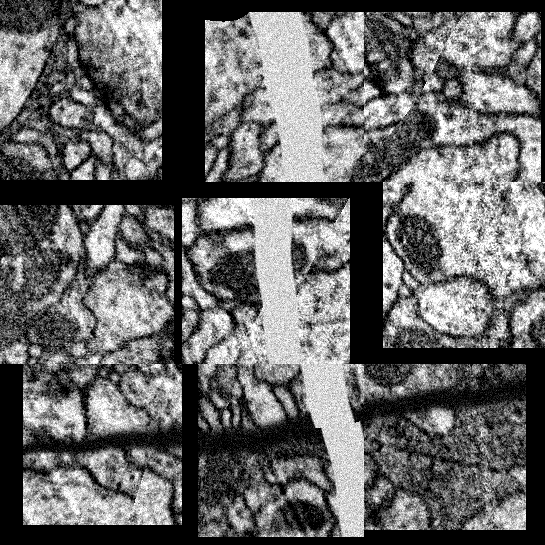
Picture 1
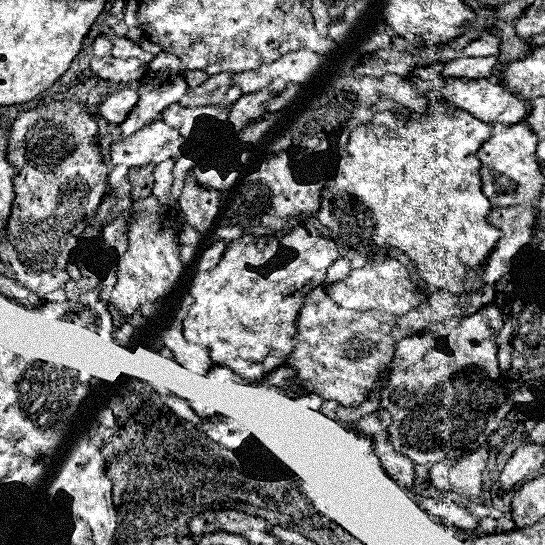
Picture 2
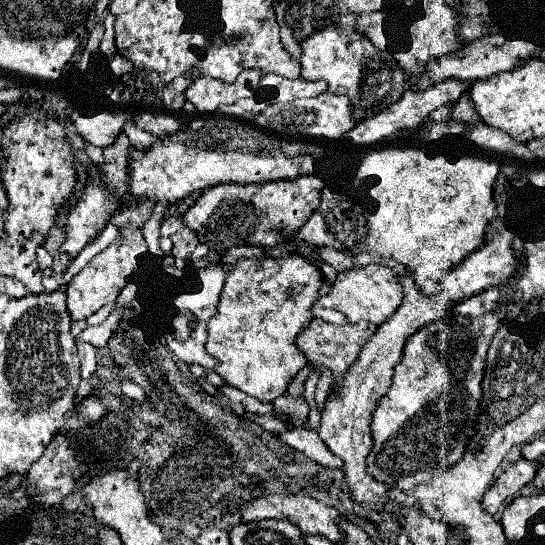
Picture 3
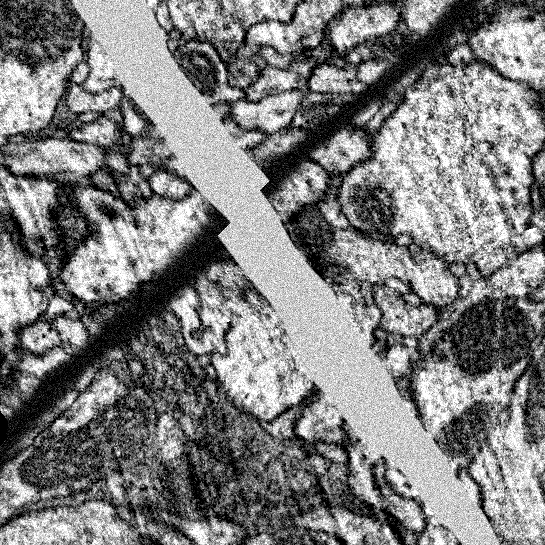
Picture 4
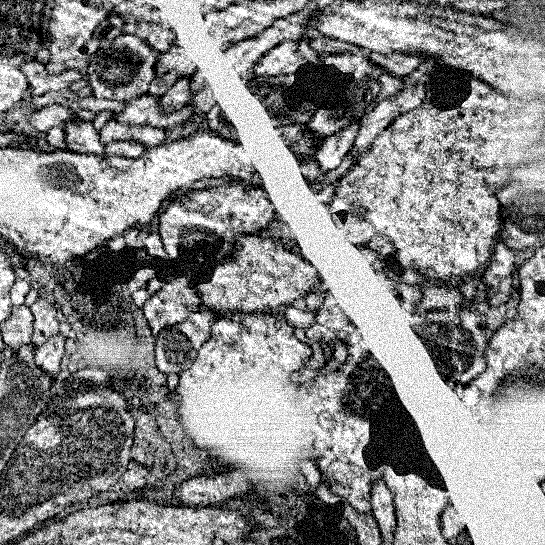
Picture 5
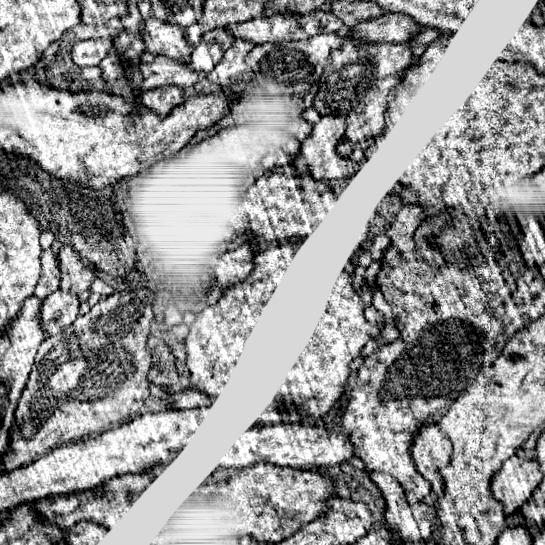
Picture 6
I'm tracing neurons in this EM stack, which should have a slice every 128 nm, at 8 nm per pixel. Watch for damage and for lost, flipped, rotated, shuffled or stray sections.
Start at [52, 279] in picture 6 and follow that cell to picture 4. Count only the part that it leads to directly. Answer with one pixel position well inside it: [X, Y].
[37, 339]

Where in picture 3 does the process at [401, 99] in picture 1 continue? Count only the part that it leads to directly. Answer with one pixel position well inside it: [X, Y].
[330, 116]

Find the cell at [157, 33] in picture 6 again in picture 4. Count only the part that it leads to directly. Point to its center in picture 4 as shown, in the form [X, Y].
[274, 114]

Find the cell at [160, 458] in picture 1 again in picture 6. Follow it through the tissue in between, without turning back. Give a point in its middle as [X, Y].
[85, 538]

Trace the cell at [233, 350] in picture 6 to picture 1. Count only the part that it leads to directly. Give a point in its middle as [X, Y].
[321, 320]

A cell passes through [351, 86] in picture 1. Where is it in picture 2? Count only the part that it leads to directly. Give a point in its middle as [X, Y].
[299, 67]

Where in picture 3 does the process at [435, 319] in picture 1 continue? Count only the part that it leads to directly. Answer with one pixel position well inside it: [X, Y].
[371, 293]

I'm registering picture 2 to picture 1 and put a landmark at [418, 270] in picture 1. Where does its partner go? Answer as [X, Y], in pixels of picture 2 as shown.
[359, 261]

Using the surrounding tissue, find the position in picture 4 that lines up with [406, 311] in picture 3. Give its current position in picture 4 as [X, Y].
[465, 298]

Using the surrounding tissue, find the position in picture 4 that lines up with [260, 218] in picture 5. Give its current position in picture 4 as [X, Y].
[298, 179]

